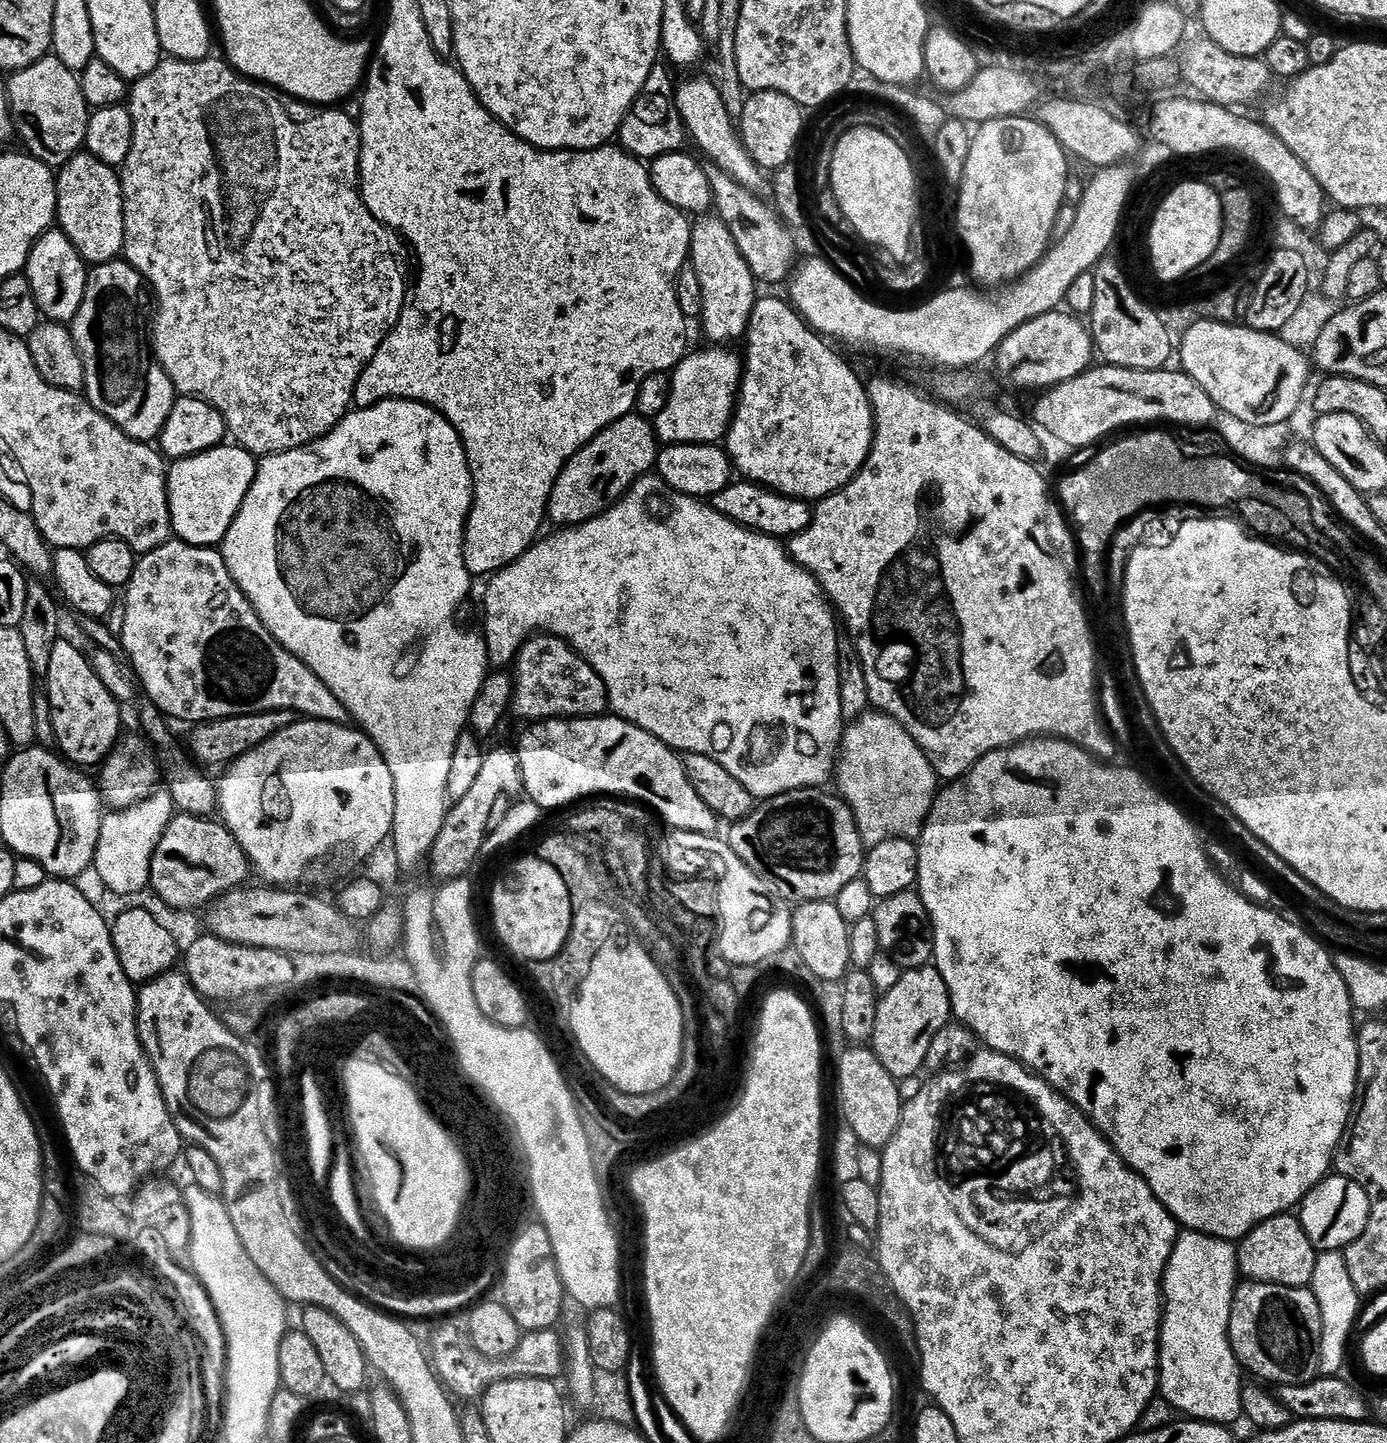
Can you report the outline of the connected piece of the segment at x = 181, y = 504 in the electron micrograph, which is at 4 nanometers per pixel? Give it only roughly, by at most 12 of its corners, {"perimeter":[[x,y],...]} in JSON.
{"perimeter":[[221,446],[167,469],[175,539],[223,545],[258,460]]}

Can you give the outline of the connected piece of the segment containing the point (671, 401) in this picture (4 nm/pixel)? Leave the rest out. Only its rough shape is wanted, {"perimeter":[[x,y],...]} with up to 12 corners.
{"perimeter":[[685,355],[654,419],[661,445],[715,445],[726,436],[720,376]]}

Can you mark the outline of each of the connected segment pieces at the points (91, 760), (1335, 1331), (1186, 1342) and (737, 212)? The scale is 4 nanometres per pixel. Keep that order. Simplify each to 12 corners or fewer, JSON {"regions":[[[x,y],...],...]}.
{"regions":[[[57,639],[48,708],[59,755],[99,765],[121,705],[87,655]],[[1339,1251],[1317,1255],[1318,1368],[1335,1377],[1360,1312]],[[1184,1230],[1164,1267],[1161,1397],[1243,1417],[1235,1243]],[[719,168],[706,170],[713,209],[759,283],[796,260],[771,207]]]}

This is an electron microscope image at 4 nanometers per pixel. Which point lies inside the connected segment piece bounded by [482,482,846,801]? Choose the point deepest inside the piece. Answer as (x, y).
(707, 635)

